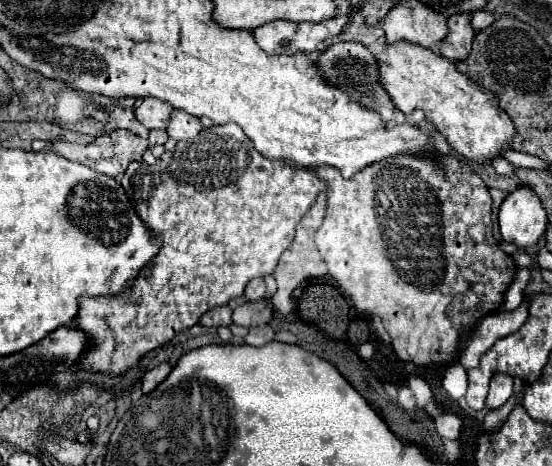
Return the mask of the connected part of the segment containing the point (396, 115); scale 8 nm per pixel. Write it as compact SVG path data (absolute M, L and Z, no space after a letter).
M339 41L339 43L329 45L329 47L317 57L317 69L319 69L319 73L323 73L325 81L327 81L331 87L343 89L343 91L349 95L351 101L355 101L355 103L359 103L359 105L363 105L363 107L367 107L367 109L377 111L377 113L381 115L381 119L383 119L383 123L385 123L387 129L391 129L391 127L395 127L395 125L399 125L399 123L409 123L409 125L415 125L415 127L417 127L417 125L425 119L423 111L419 111L419 109L413 111L413 113L409 113L409 115L403 115L403 113L393 105L389 93L383 89L383 85L381 85L381 81L379 81L381 75L379 75L379 63L377 63L377 59L375 59L375 55L373 55L363 43L359 43L359 41Z

